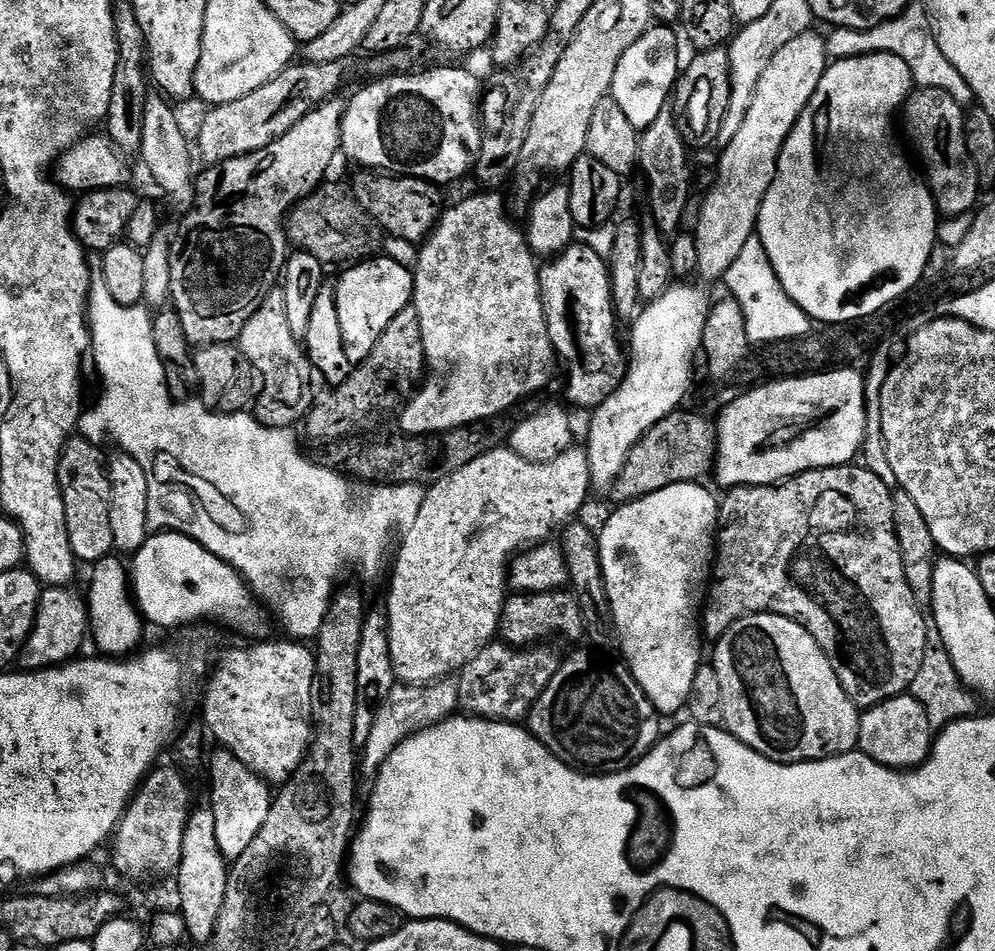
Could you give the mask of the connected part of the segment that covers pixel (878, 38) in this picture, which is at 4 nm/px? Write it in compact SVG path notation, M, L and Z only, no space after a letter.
M912 3L902 15L895 16L893 20L887 20L884 24L874 26L870 30L832 28L829 33L826 36L826 43L829 57L833 61L849 60L855 56L869 56L875 52L894 54L898 58L902 58L902 62L906 62L906 66L912 71L913 81L920 88L942 90L946 94L950 94L950 98L954 98L954 102L965 106L973 103L974 97L966 78L962 78L962 74L958 74L958 70L954 70L954 66L950 66L950 58L946 58L946 54L942 54L923 3Z

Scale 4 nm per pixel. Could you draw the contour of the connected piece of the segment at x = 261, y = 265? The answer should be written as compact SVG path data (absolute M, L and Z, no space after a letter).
M330 99L306 114L302 122L286 130L282 138L270 142L270 146L224 164L205 167L199 173L196 197L181 219L184 221L180 224L180 237L170 244L168 273L172 291L170 300L175 312L180 316L186 332L195 339L197 336L201 345L239 341L246 322L250 322L258 306L262 306L264 299L277 287L290 255L286 214L325 183L324 175L331 170L336 152L338 156L341 151L340 135L345 107L343 99Z

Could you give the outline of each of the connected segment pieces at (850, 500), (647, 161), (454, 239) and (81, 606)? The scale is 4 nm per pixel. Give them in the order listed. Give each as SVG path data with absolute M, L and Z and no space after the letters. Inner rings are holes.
M839 464L836 468L811 468L808 472L803 472L797 476L791 476L790 479L782 480L778 484L753 484L751 486L731 489L731 491L725 495L728 497L726 497L725 500L721 499L719 501L720 519L718 521L718 531L716 533L716 558L712 569L712 579L706 589L706 603L702 608L702 632L707 639L709 636L709 641L715 642L719 640L722 634L726 634L728 627L734 622L738 622L744 616L753 616L759 612L774 612L777 616L790 618L794 622L801 624L801 626L816 639L818 646L826 654L826 658L830 658L830 666L834 666L834 674L838 674L838 682L842 682L846 694L856 703L856 707L861 710L867 710L873 708L875 704L881 704L895 696L905 695L905 693L911 689L914 678L918 678L918 670L921 668L922 658L926 654L926 646L928 645L926 642L926 630L928 629L929 621L926 619L925 613L922 611L918 602L915 601L915 594L911 592L909 583L906 582L906 575L902 566L902 554L899 552L898 538L895 536L894 506L892 505L893 489L888 489L889 481L887 479L884 481L878 473L871 472L868 468L856 467L857 466L853 466L852 464Z
M670 108L658 114L648 128L643 129L640 140L640 159L638 161L641 173L644 172L648 184L648 202L656 230L663 235L664 240L672 241L678 236L684 212L688 206L688 184L690 170L688 168L690 150L677 128L676 119ZM664 214L673 214L670 222Z
M484 190L481 196L472 196L461 204L456 204L452 209L445 211L440 217L432 235L424 241L419 249L420 257L414 263L414 275L412 277L412 303L418 310L418 318L422 322L422 342L424 343L424 358L426 361L427 375L423 377L424 385L412 396L412 401L400 412L399 431L405 436L430 436L437 432L448 432L451 428L460 428L464 424L479 424L491 421L499 417L511 404L519 402L523 396L536 392L548 384L548 371L552 368L552 359L558 356L557 349L552 349L554 336L548 333L550 321L544 312L544 302L540 298L540 268L537 257L528 246L528 237L520 228L504 213L504 200L501 193L496 190Z
M45 587L40 594L38 610L34 618L34 626L24 644L24 650L18 657L21 669L40 672L44 668L55 668L68 663L69 660L81 655L80 647L90 636L88 619L88 601L83 595L75 592L75 587Z

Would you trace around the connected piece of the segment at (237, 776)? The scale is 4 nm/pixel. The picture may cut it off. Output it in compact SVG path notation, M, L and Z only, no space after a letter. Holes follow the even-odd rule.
M216 750L212 756L212 801L210 807L214 814L214 834L218 838L218 850L224 859L234 862L246 854L246 849L258 830L266 823L266 814L270 814L273 789L244 765L234 758L232 752ZM269 788L269 789L268 789Z

